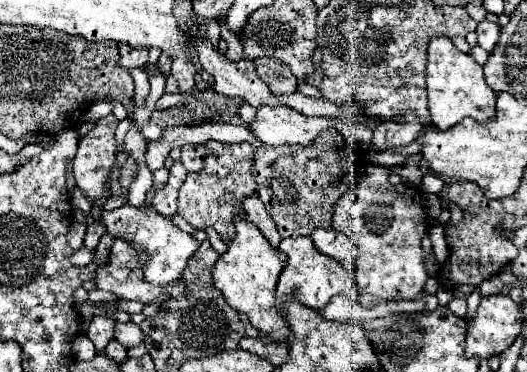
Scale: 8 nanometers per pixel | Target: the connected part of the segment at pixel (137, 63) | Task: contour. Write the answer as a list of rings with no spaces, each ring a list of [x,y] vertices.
[[[120,45],[120,65],[130,67],[144,67],[148,63],[148,49],[134,49],[132,45]]]

